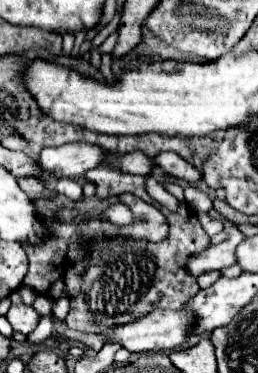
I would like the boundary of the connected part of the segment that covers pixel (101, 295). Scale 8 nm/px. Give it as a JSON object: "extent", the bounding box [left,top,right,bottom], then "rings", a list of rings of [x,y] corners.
{"extent":[64,202,210,334],"rings":[[[180,202],[178,212],[170,212],[166,218],[170,224],[170,236],[164,242],[120,236],[92,244],[92,256],[86,274],[82,274],[82,290],[70,300],[70,312],[64,320],[68,328],[86,334],[100,334],[104,328],[134,322],[120,320],[118,316],[122,314],[142,318],[156,308],[180,310],[188,298],[200,290],[196,278],[188,274],[188,258],[190,254],[202,254],[210,244],[210,236],[206,236],[196,212],[186,202]]]}

